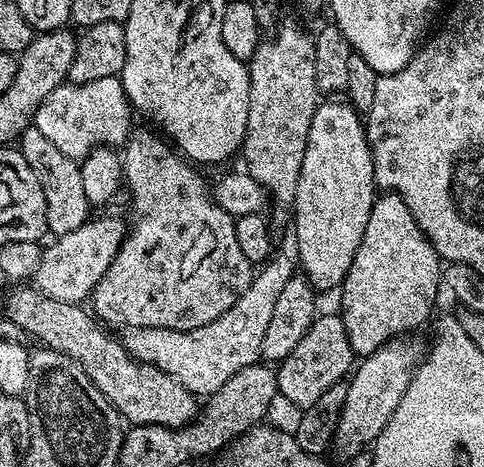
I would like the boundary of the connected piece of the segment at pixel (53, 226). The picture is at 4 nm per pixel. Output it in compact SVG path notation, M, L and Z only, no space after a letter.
M33 124L23 131L17 142L17 149L25 156L25 160L29 160L29 168L37 172L37 180L41 180L41 188L45 192L48 231L55 236L68 234L73 232L73 228L81 228L81 224L88 222L93 208L85 196L79 162L65 156L65 152L59 151Z

